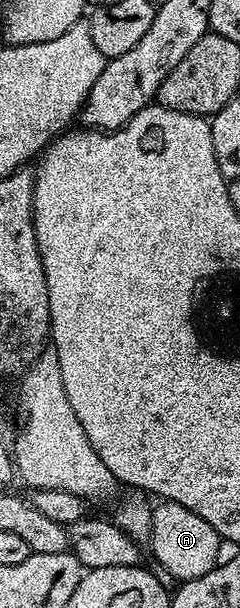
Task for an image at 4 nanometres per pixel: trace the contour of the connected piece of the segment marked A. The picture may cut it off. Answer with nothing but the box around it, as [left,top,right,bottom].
[148,501,221,582]

